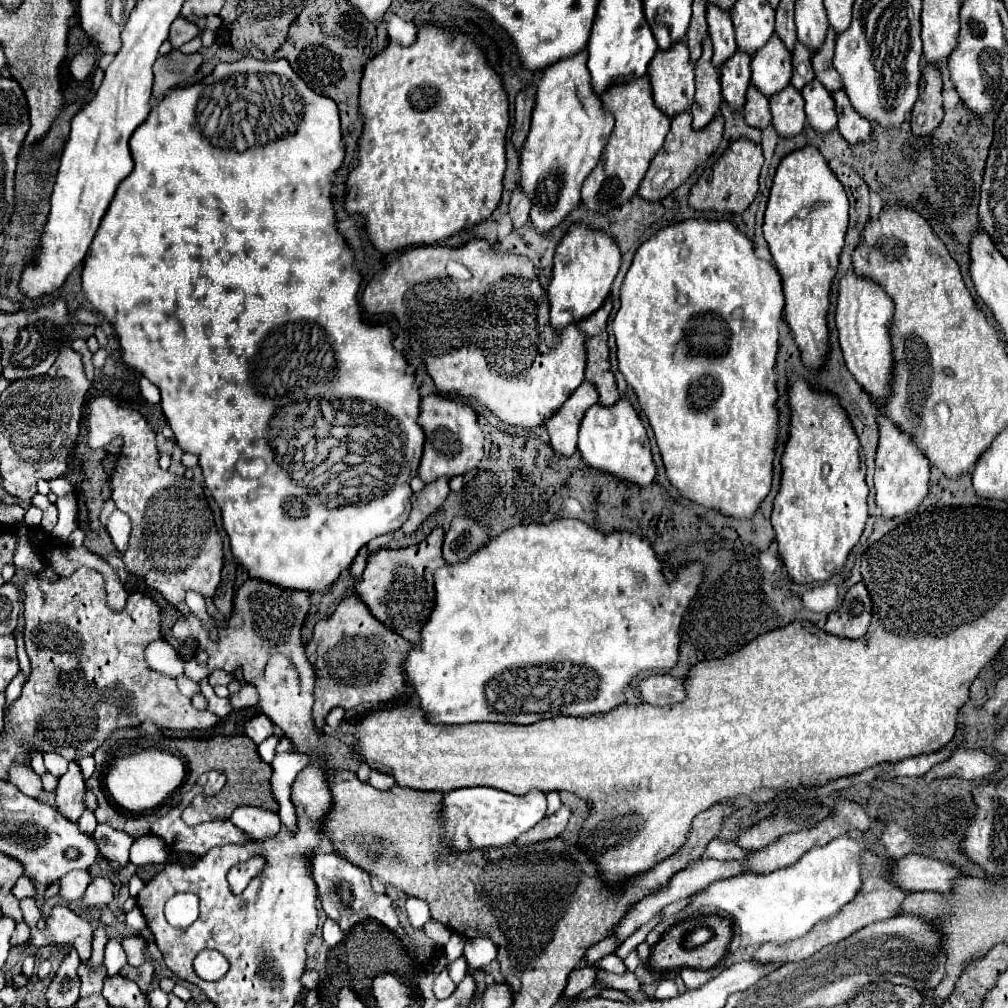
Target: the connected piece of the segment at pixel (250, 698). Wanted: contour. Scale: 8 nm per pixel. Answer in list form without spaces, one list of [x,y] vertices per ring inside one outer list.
[[[244,683],[240,687],[240,691],[230,695],[228,699],[230,699],[234,709],[244,709],[244,707],[254,707],[258,703],[258,693],[256,693],[256,689],[250,683]]]

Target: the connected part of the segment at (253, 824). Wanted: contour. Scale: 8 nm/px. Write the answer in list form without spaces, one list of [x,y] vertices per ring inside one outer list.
[[[250,805],[236,807],[230,821],[236,823],[236,827],[240,827],[242,831],[248,831],[252,839],[260,841],[276,837],[280,833],[280,817],[274,811],[262,807],[250,807]]]

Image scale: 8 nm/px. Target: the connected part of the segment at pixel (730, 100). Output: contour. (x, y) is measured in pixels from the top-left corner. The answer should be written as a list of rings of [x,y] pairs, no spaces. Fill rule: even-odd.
[[[736,51],[720,69],[720,83],[724,101],[732,111],[742,111],[750,87],[750,55],[740,55],[740,51]]]

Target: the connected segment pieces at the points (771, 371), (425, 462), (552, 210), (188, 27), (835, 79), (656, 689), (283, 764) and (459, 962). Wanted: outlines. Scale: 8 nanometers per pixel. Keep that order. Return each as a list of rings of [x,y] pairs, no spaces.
[[[688,219],[688,221],[660,229],[646,243],[642,243],[642,247],[636,251],[632,265],[626,273],[626,279],[622,283],[622,289],[620,289],[620,309],[612,321],[616,347],[618,347],[618,369],[624,375],[626,383],[636,393],[640,409],[644,411],[654,431],[656,445],[660,449],[660,455],[666,467],[666,477],[684,499],[698,503],[704,509],[714,509],[718,513],[724,513],[726,517],[750,521],[772,489],[776,443],[780,435],[776,355],[780,347],[778,325],[784,319],[784,305],[786,305],[784,285],[782,285],[782,279],[776,267],[770,265],[768,261],[758,259],[754,255],[752,241],[746,235],[742,235],[730,221]]]
[[[428,395],[420,403],[420,415],[418,415],[416,423],[422,427],[424,437],[426,437],[424,453],[422,453],[420,467],[418,467],[418,477],[424,483],[432,483],[434,479],[440,479],[440,477],[452,479],[452,477],[464,475],[464,473],[476,469],[478,463],[482,461],[484,435],[478,425],[478,417],[474,415],[474,411],[468,405],[450,401],[442,395]]]
[[[584,51],[584,55],[574,55],[544,71],[536,93],[530,133],[520,151],[518,185],[532,201],[530,223],[540,235],[548,235],[580,205],[582,183],[596,169],[612,131],[612,115],[602,109],[600,99],[588,87],[586,59]]]
[[[178,17],[178,19],[174,19],[174,23],[170,27],[170,41],[172,41],[174,49],[178,49],[182,43],[198,37],[198,33],[200,33],[200,29],[196,23],[192,23],[184,17]]]
[[[828,29],[824,47],[820,47],[820,51],[816,51],[816,55],[812,57],[812,69],[816,79],[828,89],[828,93],[836,93],[842,89],[840,77],[836,75],[836,69],[832,67],[832,55],[834,55],[834,41],[836,41],[836,33],[832,29]]]
[[[656,675],[638,683],[638,695],[650,705],[672,705],[684,701],[684,687],[682,681],[672,675]]]
[[[290,751],[290,753],[278,753],[274,761],[270,763],[274,769],[272,775],[272,791],[276,795],[276,801],[282,801],[284,793],[290,793],[290,787],[296,779],[296,775],[310,763],[312,759],[304,753]]]
[[[464,957],[456,959],[456,961],[450,965],[450,977],[452,977],[452,981],[454,981],[456,986],[466,977],[466,959],[464,959]]]

